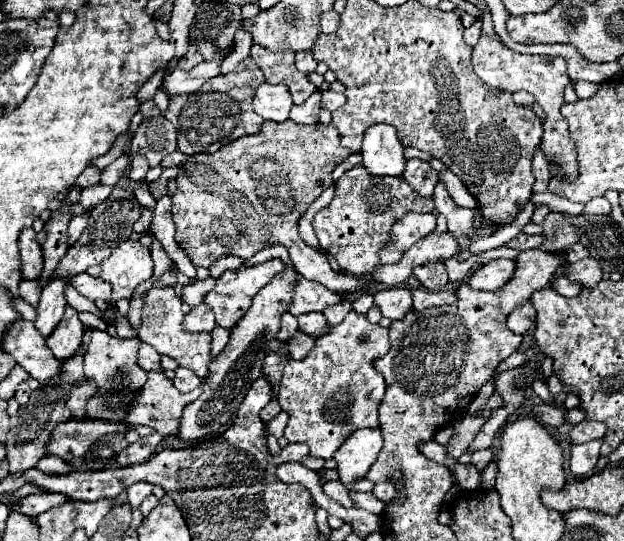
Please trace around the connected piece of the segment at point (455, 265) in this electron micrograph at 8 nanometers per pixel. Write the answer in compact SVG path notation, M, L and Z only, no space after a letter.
M467 249L459 251L455 257L445 261L445 269L449 273L449 281L451 283L463 283L465 277L469 275L469 271L475 265L475 255L471 255Z

